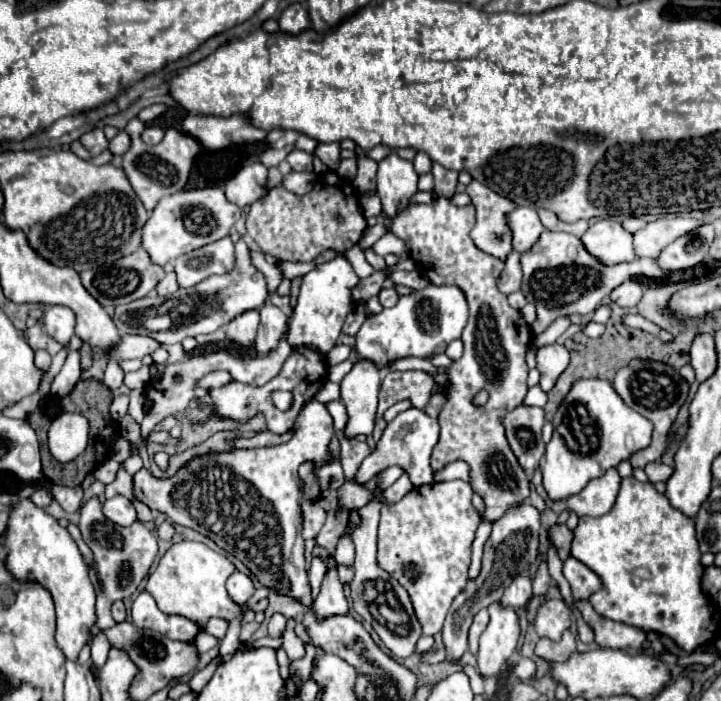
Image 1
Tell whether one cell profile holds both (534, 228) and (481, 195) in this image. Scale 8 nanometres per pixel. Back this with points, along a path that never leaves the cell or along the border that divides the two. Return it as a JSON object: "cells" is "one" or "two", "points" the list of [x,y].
{"cells":"two","points":[[513,250],[513,233],[512,228],[509,228],[508,215],[514,209],[516,209],[516,207],[519,206]]}

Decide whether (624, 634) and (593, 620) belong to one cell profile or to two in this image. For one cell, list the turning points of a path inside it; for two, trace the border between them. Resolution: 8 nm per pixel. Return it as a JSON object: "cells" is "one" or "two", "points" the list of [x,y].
{"cells":"one","points":[[609,633]]}

